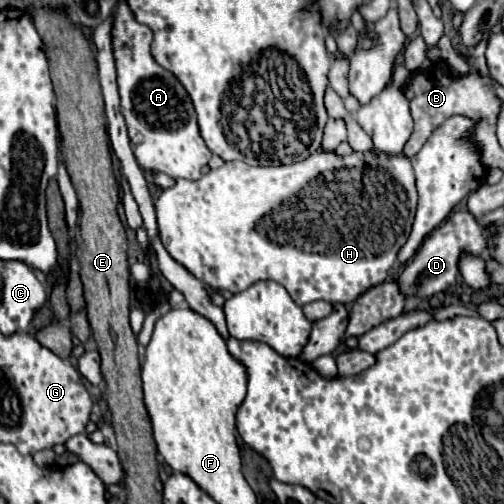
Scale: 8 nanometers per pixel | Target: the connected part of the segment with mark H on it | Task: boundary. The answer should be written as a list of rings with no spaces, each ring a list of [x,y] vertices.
[[[315,152],[309,158],[293,164],[279,164],[279,166],[249,166],[241,160],[225,162],[221,168],[207,172],[201,180],[177,180],[177,184],[169,190],[163,190],[161,196],[155,200],[155,212],[157,212],[157,226],[159,226],[159,238],[169,256],[185,266],[195,278],[199,278],[205,286],[215,290],[229,290],[231,294],[247,290],[251,284],[259,280],[273,280],[279,282],[293,302],[297,306],[305,306],[315,300],[325,300],[331,304],[349,304],[355,302],[363,292],[369,288],[383,284],[391,268],[397,262],[399,248],[407,242],[413,218],[415,218],[415,206],[417,206],[417,190],[415,190],[415,174],[411,168],[411,160],[407,156],[389,156],[385,152],[353,152],[349,156],[337,156],[335,152]]]

